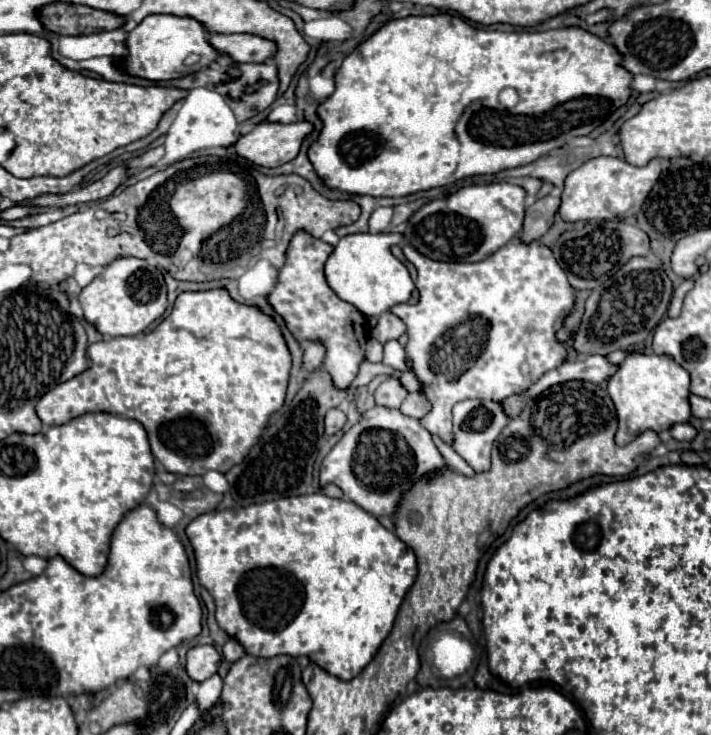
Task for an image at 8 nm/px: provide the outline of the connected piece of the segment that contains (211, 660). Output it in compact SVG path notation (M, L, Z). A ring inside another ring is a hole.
M212 644L194 646L186 654L186 672L192 680L204 682L206 678L210 678L212 674L218 672L220 660L222 660L222 656Z

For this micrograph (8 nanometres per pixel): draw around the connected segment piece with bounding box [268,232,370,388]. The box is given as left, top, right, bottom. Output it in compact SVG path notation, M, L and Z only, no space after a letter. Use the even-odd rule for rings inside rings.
M306 232L294 234L286 254L286 266L280 270L278 284L274 292L268 294L268 302L278 314L282 314L286 326L300 342L320 340L326 344L328 352L322 366L326 372L330 372L338 388L346 388L358 374L358 366L364 360L364 346L370 336L370 328L366 318L352 304L340 300L326 282L324 264L332 250L334 248L330 244L324 244Z

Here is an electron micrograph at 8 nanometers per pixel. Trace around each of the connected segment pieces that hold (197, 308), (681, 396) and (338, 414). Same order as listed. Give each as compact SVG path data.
M212 288L212 290L200 290L200 292L182 292L176 298L170 316L166 316L152 332L138 334L138 336L118 336L118 338L112 338L112 340L101 340L101 342L92 343L88 347L87 356L88 370L84 370L82 374L74 376L72 380L68 380L64 384L58 384L56 388L52 388L50 392L46 392L40 398L40 402L36 406L36 412L38 412L40 420L44 422L44 426L66 424L72 418L82 416L84 412L110 412L110 414L120 414L124 418L132 418L132 420L140 422L144 426L144 430L148 432L148 440L150 440L150 448L154 452L154 458L160 460L162 466L168 472L190 474L190 476L202 476L210 470L228 472L232 466L240 464L248 456L252 446L262 436L262 432L268 424L268 418L284 406L288 378L290 378L290 366L292 366L292 358L290 358L288 346L286 346L286 340L284 340L276 320L268 314L262 314L258 306L246 306L246 304L234 302L226 288Z
M628 352L614 376L608 380L608 394L614 402L616 416L618 416L618 432L616 444L624 446L632 442L644 430L662 432L668 430L672 424L688 422L690 414L690 374L672 358L672 356L658 356L658 354L642 354L642 352Z
M332 408L332 410L326 414L326 434L338 432L344 424L346 424L346 414L344 414L342 410Z

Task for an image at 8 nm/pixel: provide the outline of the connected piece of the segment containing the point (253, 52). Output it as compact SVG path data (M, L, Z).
M210 34L210 46L234 62L266 62L274 56L276 44L254 34Z

